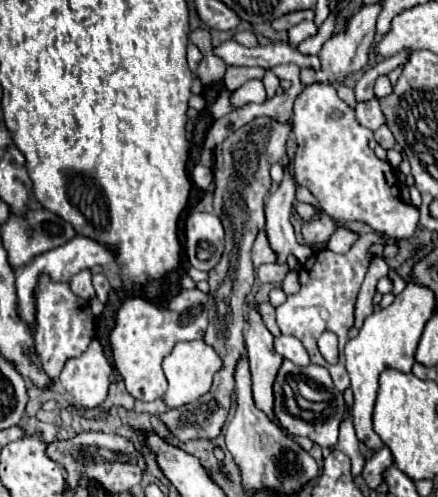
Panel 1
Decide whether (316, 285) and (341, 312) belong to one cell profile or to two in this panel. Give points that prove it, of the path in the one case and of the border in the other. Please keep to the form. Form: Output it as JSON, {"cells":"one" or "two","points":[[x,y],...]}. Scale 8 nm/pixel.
{"cells":"one","points":[[327,301]]}

